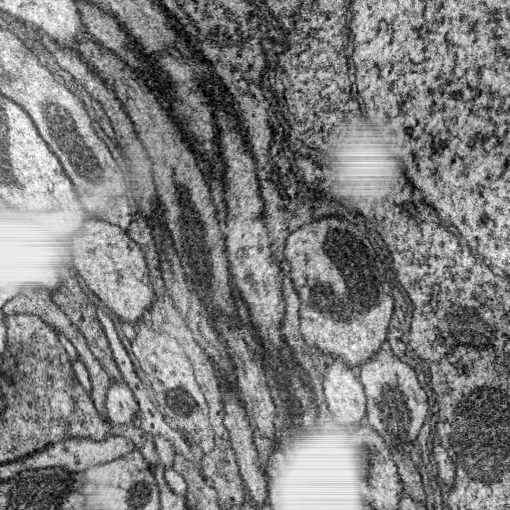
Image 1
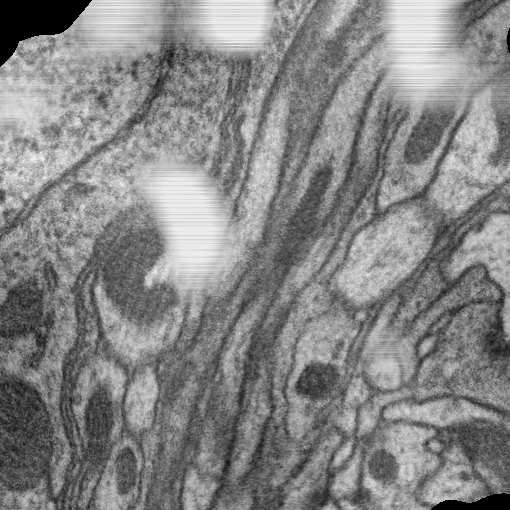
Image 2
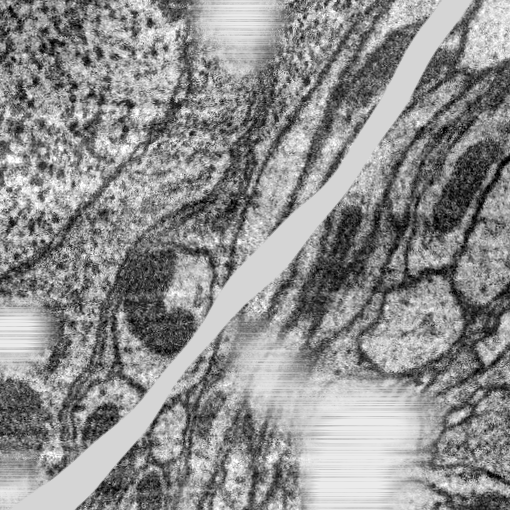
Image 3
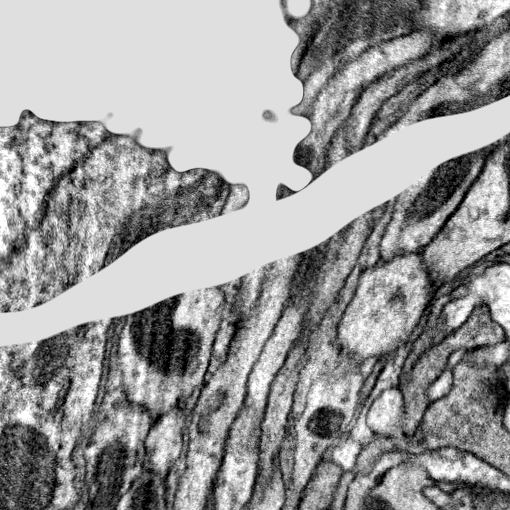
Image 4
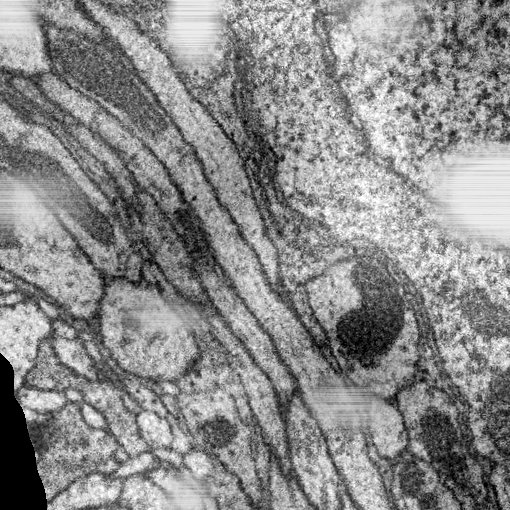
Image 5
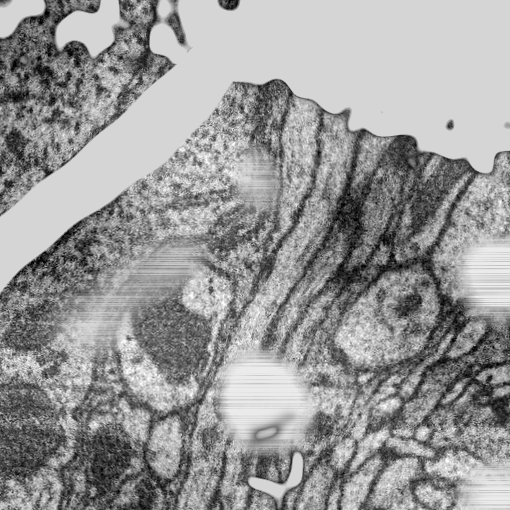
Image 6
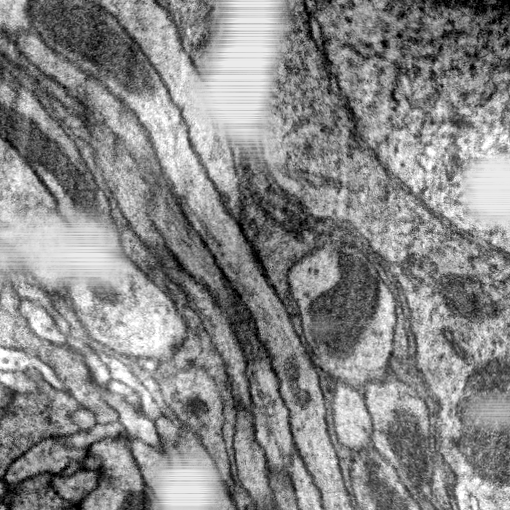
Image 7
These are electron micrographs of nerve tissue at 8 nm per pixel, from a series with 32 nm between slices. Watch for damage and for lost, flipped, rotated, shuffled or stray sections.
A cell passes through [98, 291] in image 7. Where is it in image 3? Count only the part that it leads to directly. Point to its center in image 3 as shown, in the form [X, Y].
[420, 322]

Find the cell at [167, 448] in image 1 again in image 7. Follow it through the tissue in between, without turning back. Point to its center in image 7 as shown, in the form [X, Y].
[166, 428]

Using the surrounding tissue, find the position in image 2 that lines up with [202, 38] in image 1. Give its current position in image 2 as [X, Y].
[292, 28]

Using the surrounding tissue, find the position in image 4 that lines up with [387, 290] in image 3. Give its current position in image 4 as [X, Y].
[360, 272]

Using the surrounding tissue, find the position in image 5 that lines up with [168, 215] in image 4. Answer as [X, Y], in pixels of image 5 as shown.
[336, 247]

